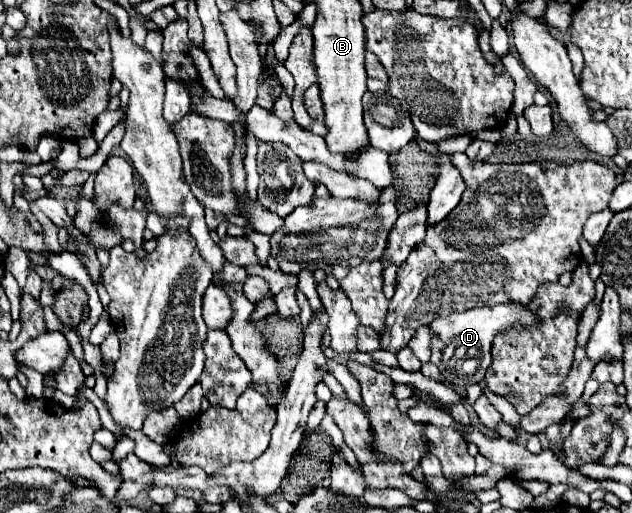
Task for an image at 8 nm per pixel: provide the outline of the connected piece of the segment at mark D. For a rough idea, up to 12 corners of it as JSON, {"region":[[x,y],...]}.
{"region":[[521,304],[471,308],[429,324],[431,362],[479,384],[493,336],[539,318]]}

